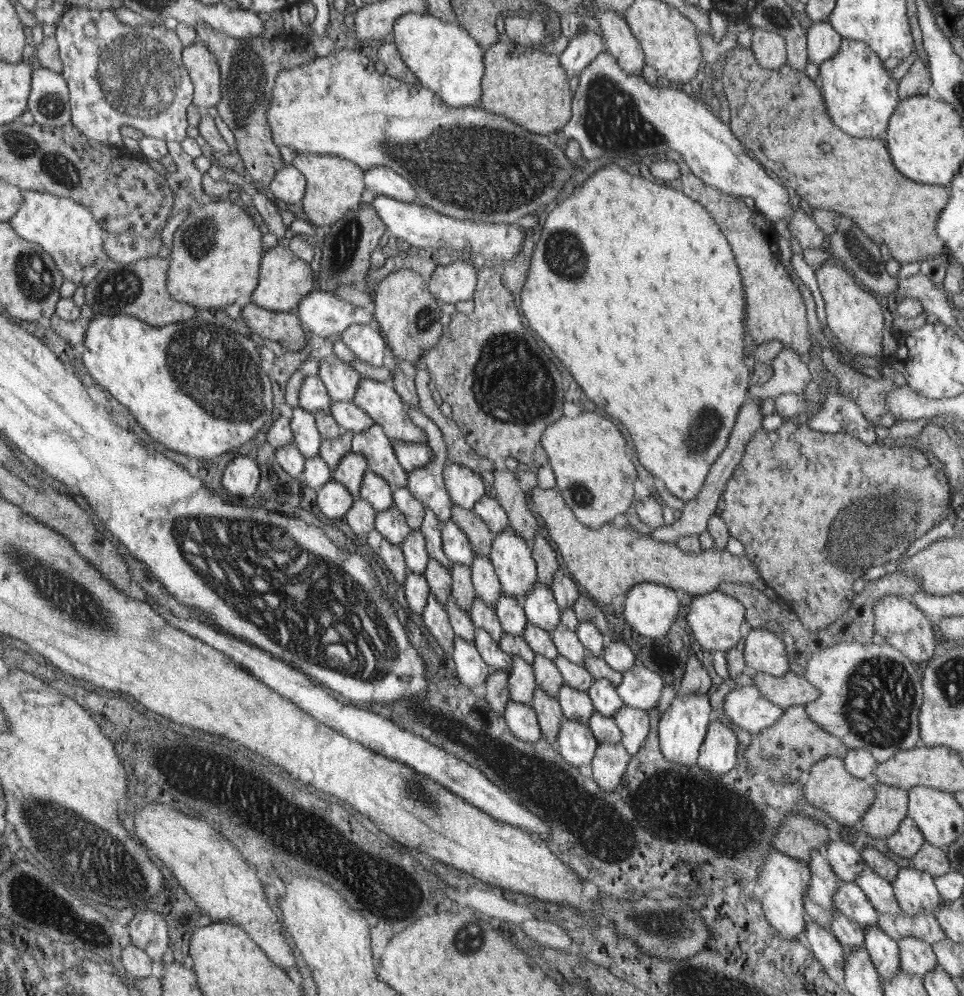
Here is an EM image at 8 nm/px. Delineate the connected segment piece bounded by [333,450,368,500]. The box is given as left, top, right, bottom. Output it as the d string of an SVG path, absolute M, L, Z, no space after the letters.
M350 450L340 459L333 472L333 480L343 484L356 500L360 498L360 485L367 470L366 459L361 454Z

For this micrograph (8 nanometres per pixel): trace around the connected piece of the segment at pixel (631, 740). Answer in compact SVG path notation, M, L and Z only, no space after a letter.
M622 705L613 719L621 730L621 743L631 754L636 754L644 744L650 730L649 713L628 705Z

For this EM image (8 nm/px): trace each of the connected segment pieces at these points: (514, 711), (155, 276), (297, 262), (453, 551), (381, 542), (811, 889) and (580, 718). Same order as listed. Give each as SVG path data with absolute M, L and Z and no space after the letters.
M510 698L507 700L503 717L516 738L535 744L542 737L537 714L532 706Z
M148 257L130 264L111 263L91 284L84 286L85 302L94 314L127 314L155 327L164 327L172 322L188 322L199 310L194 306L182 306L182 301L176 302L171 295L167 288L168 266L169 258L166 257Z
M278 244L268 249L263 256L260 271L260 282L244 301L260 305L262 308L272 311L291 311L307 296L314 286L314 272L310 263L302 260L289 247Z
M453 519L442 524L442 551L448 561L472 568L475 554L466 534L456 526Z
M372 530L368 534L367 541L364 544L368 544L369 549L374 551L378 559L383 561L388 570L394 575L396 585L401 587L409 572L401 548L392 546L393 544L388 542L376 530Z
M812 850L809 860L810 880L803 903L810 915L823 929L829 930L831 914L835 908L833 894L837 889L838 876L831 869L822 851Z
M565 682L558 691L557 699L564 718L587 724L595 711L591 698L587 692L576 690Z

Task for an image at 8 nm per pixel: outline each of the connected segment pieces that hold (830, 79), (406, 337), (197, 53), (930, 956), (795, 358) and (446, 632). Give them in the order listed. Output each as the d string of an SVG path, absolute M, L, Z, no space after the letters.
M842 39L838 53L820 65L817 85L829 119L842 131L855 137L884 137L888 121L900 102L899 91L891 72L883 68L883 62L868 44Z
M401 268L390 272L372 293L371 310L374 321L386 338L393 354L404 362L415 365L426 349L438 347L442 334L442 310L424 278L413 269Z
M198 42L184 50L183 60L195 82L195 106L202 111L216 106L221 98L220 72L214 54Z
M902 937L897 945L901 969L905 973L923 978L939 963L933 948L918 937Z
M783 349L772 360L771 366L772 377L764 384L752 385L752 398L764 400L786 393L804 394L808 383L812 383L807 363L804 363L801 356L792 349Z
M430 593L425 609L422 612L422 620L430 634L436 639L445 652L452 652L455 639L455 632L447 615L447 610L438 599Z

